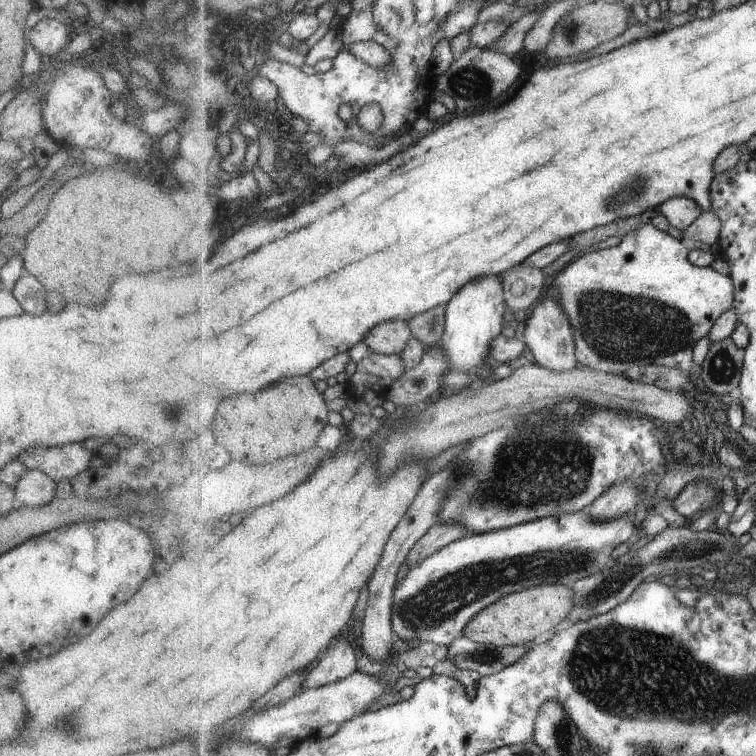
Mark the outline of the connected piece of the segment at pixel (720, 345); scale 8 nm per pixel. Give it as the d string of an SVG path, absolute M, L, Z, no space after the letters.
M733 336L715 342L702 364L702 377L716 395L739 393L747 351L738 346Z

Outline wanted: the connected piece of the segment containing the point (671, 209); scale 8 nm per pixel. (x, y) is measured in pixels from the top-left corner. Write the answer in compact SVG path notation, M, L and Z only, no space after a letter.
M677 196L664 203L660 209L676 228L685 231L704 213L704 207L693 198Z

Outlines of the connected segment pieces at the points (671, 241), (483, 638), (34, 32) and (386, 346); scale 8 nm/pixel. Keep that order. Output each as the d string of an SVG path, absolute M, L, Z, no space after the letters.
M648 221L646 225L640 227L637 231L631 232L625 239L617 246L610 249L591 250L583 257L558 272L557 275L551 278L549 287L546 292L561 294L561 303L565 306L565 311L570 315L576 329L577 340L577 355L582 365L590 368L595 368L599 371L606 371L609 373L626 374L631 368L642 366L643 364L659 364L669 367L676 367L692 372L694 368L694 346L700 338L704 338L707 334L710 335L712 329L716 326L720 317L737 302L737 288L734 279L729 275L724 275L714 270L712 267L699 267L690 260L692 245L688 242L674 238L668 231L663 231L654 223Z
M545 584L518 591L501 598L478 613L463 631L463 636L484 646L501 647L534 644L545 632L557 632L577 605L572 586Z
M56 16L53 19L43 19L26 34L27 42L30 42L36 52L52 57L62 48L66 48L71 40L68 36L68 19Z
M396 319L378 324L378 328L373 328L364 341L371 352L393 355L403 353L412 337L409 321Z

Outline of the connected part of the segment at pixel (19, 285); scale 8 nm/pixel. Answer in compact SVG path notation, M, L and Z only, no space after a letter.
M21 274L12 293L26 313L38 316L48 311L48 291L34 275Z

